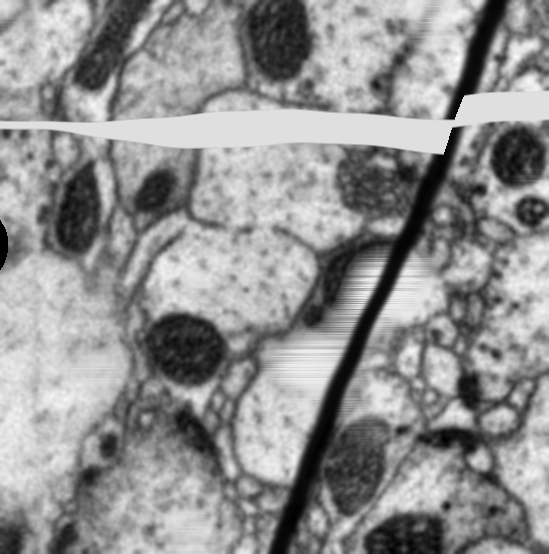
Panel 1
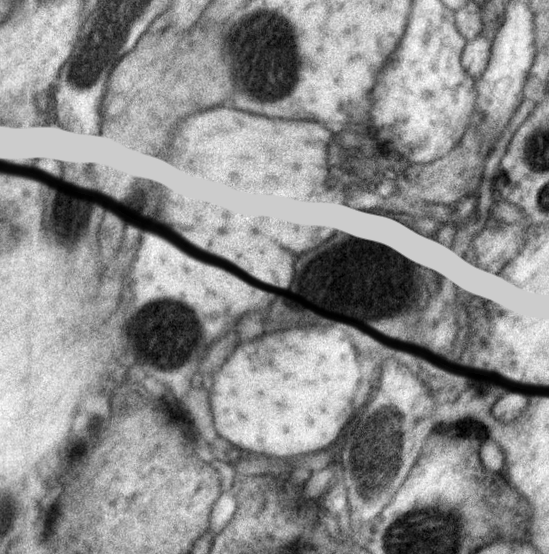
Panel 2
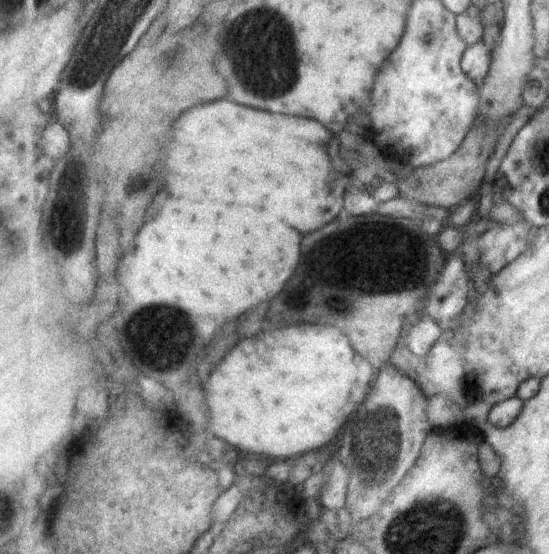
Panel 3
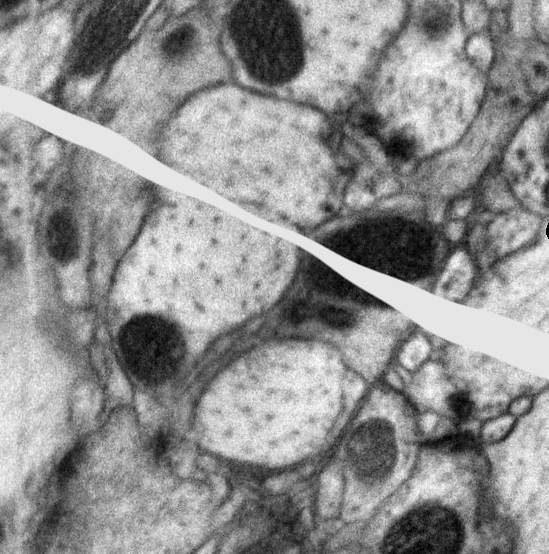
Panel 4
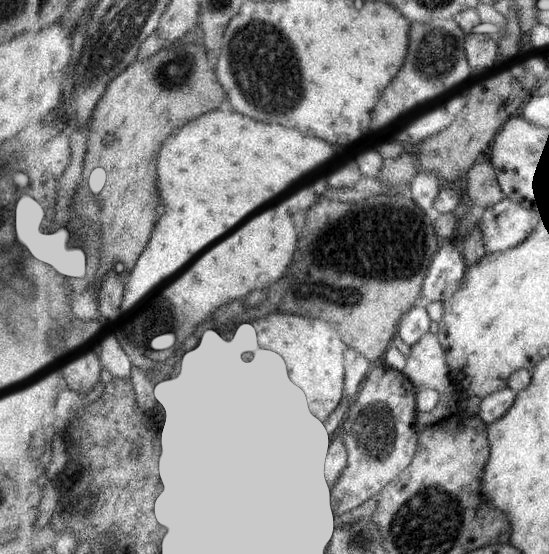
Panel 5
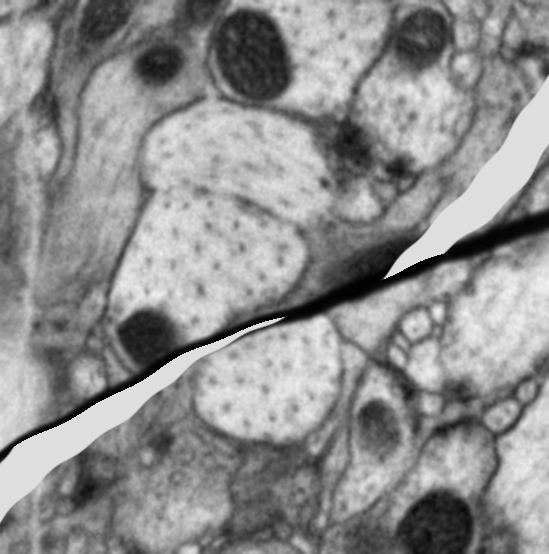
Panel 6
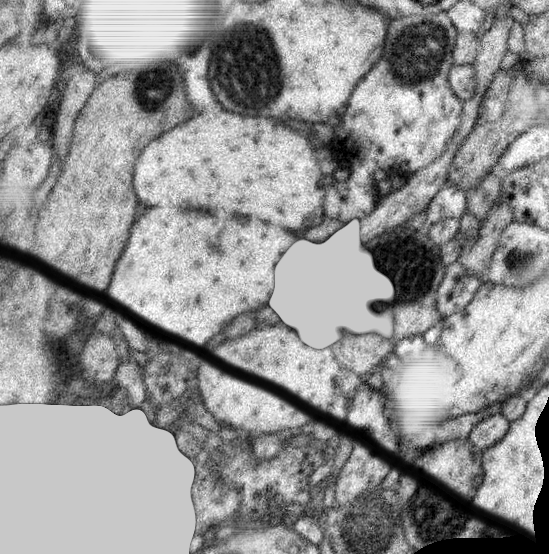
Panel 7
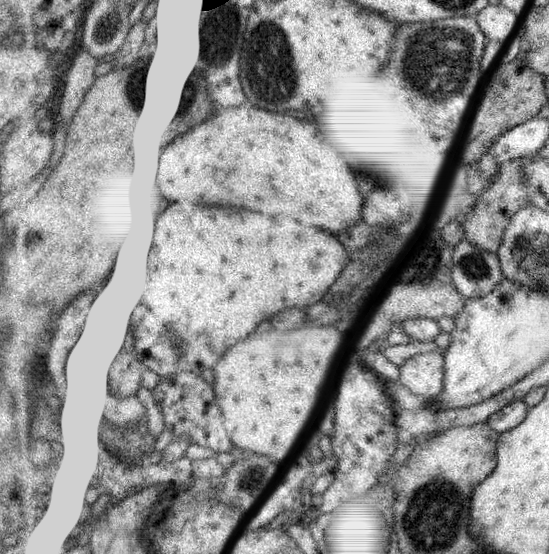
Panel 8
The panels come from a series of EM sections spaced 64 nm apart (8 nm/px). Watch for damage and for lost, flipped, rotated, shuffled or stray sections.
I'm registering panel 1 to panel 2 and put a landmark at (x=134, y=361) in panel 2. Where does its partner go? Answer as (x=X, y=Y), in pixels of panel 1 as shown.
(x=147, y=375)

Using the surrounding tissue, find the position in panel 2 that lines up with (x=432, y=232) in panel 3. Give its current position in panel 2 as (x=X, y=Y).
(x=431, y=229)

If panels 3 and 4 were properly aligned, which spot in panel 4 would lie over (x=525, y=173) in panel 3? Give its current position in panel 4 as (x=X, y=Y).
(x=529, y=163)

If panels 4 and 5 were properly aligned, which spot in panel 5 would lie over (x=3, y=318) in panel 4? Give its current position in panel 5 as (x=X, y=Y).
(x=14, y=332)

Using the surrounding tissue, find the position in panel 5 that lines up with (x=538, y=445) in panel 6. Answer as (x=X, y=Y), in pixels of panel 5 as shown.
(x=529, y=434)

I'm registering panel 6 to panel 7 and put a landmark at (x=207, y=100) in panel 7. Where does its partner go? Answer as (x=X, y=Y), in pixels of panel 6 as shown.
(x=207, y=87)

